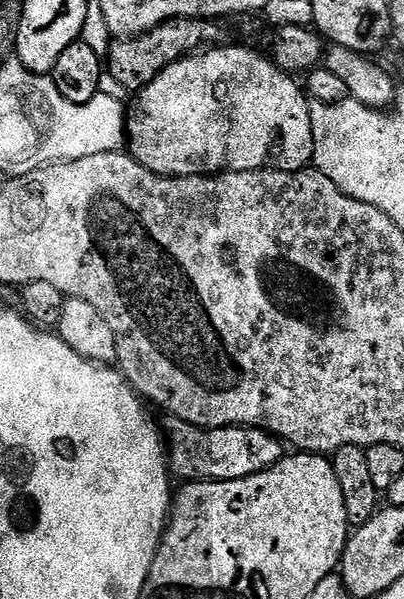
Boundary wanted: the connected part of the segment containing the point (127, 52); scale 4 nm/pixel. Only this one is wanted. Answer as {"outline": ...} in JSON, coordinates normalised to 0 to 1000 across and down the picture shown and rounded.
{"outline":[[[443,30],[403,37],[399,43],[364,50],[337,63],[285,68],[285,77],[272,83],[272,104],[267,97],[267,122],[322,154],[339,154],[371,139],[406,112],[423,110],[428,104],[493,80],[547,72],[550,57],[530,43],[537,42],[527,35],[502,35],[498,30]]]}

